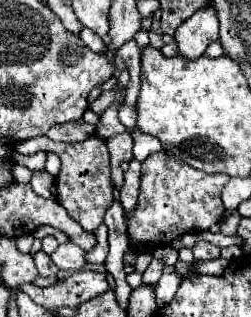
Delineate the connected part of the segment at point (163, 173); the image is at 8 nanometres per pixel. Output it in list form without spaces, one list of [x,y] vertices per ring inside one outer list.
[[[155,152],[151,154],[143,164],[141,164],[141,188],[137,196],[137,206],[135,210],[125,218],[127,222],[127,234],[129,234],[129,244],[137,248],[139,244],[149,244],[149,246],[167,246],[173,242],[173,238],[179,238],[183,232],[191,230],[209,230],[211,224],[217,224],[223,218],[223,202],[221,202],[221,190],[227,184],[229,176],[223,174],[207,174],[191,168],[177,156],[171,156],[169,152]]]

